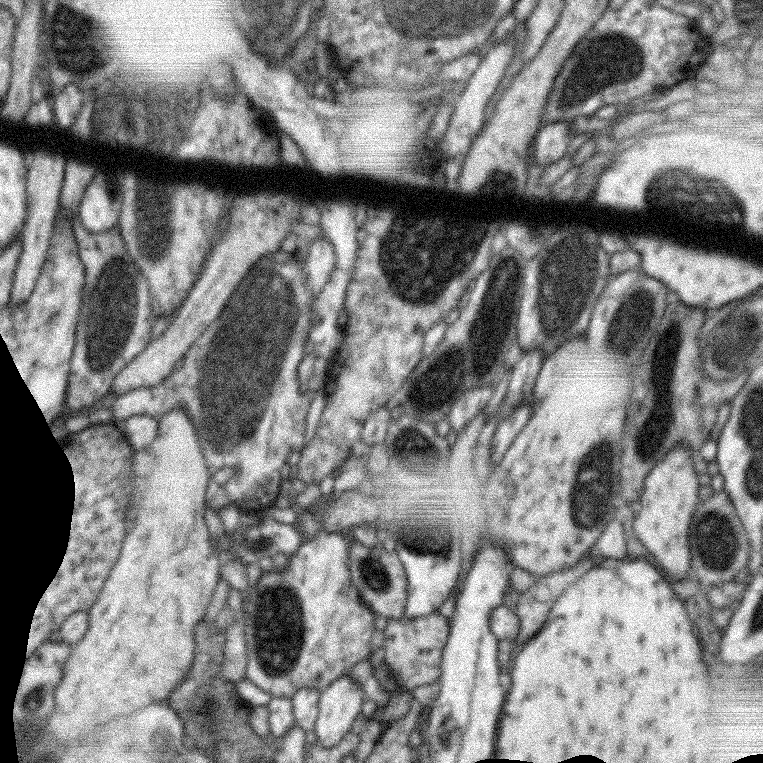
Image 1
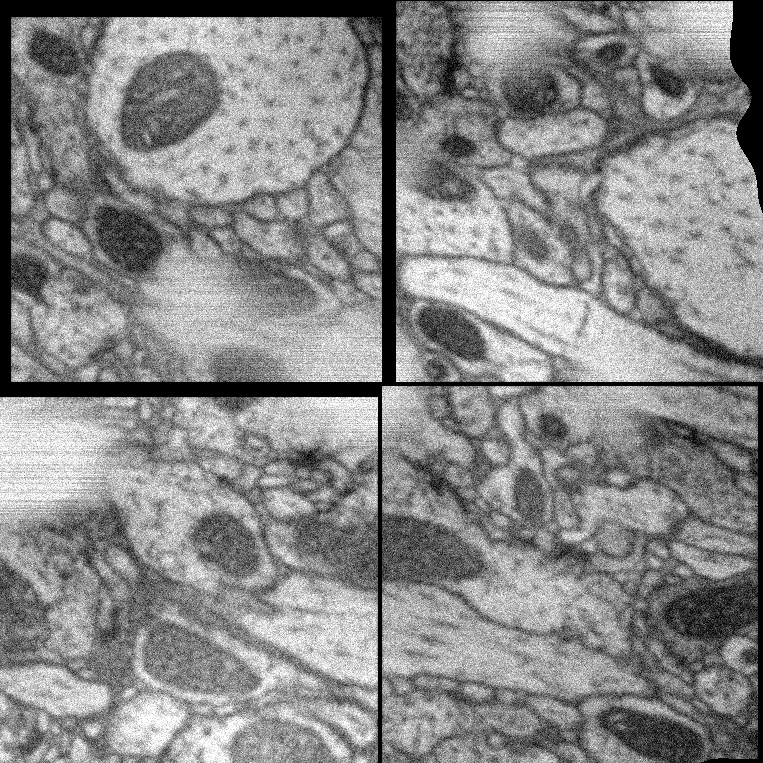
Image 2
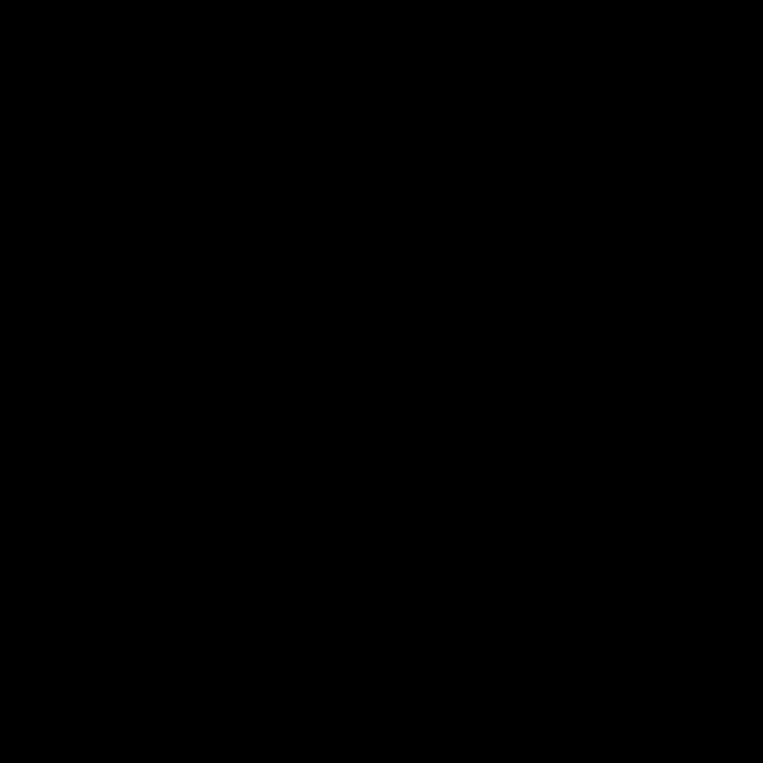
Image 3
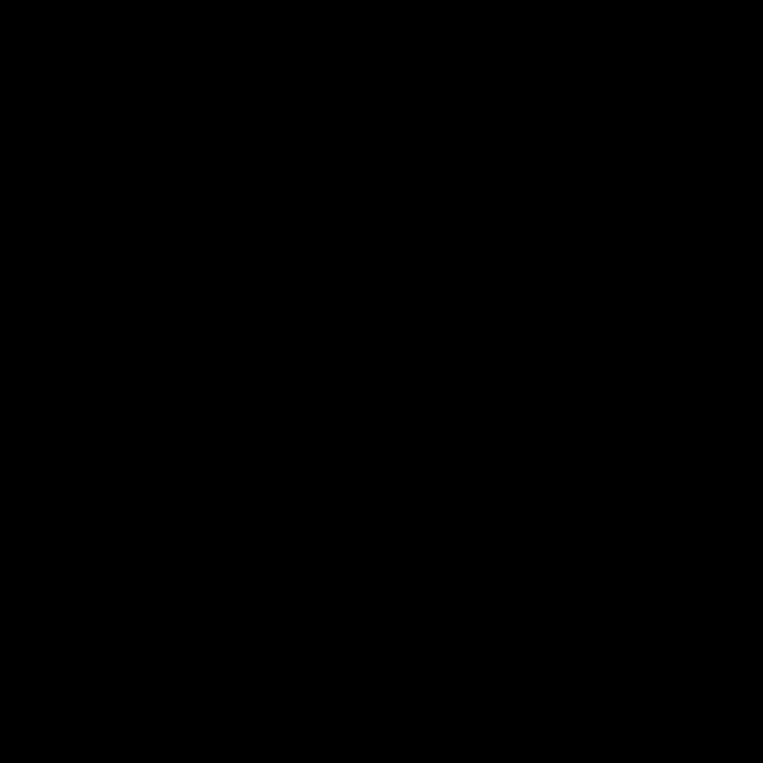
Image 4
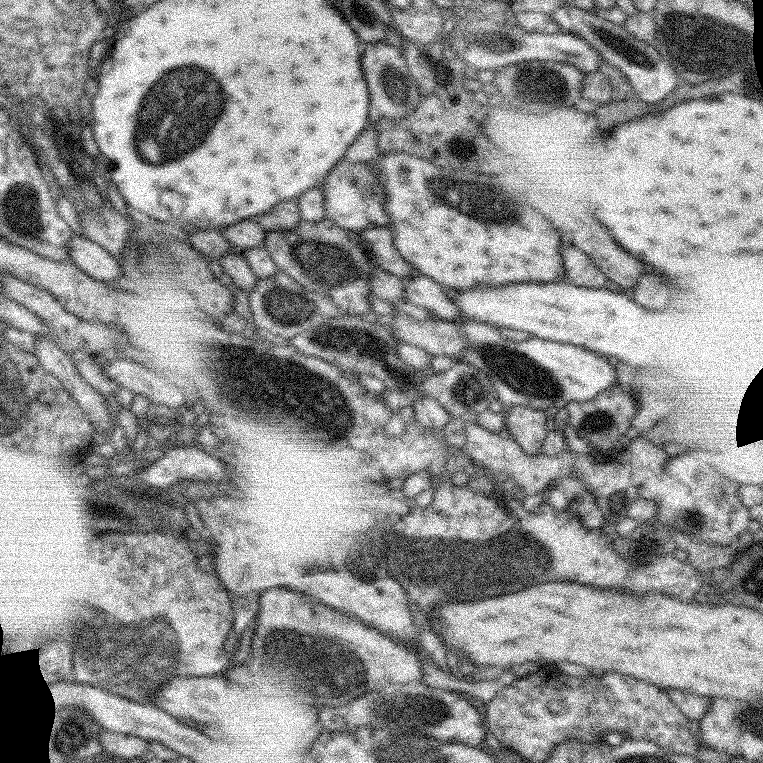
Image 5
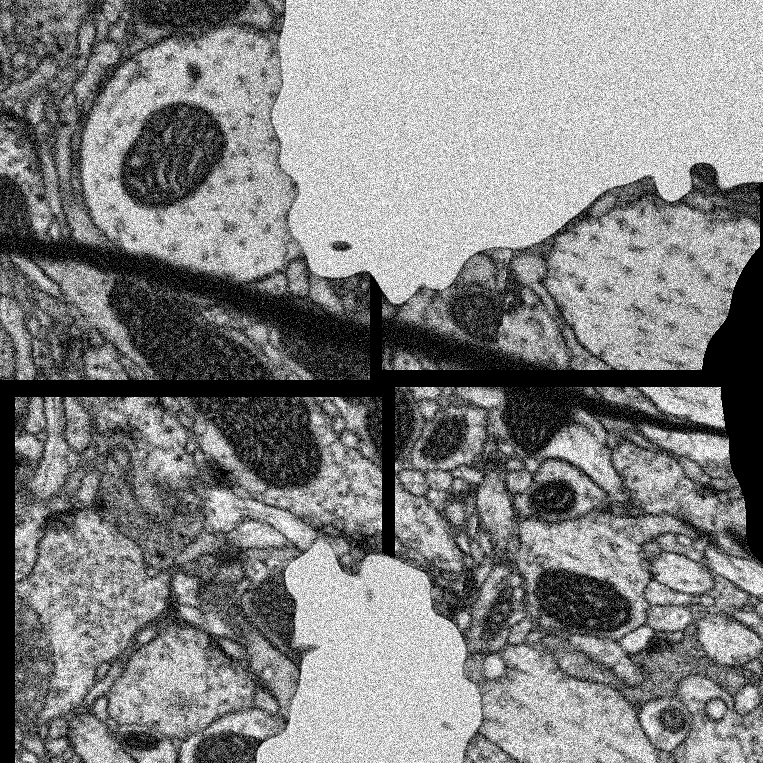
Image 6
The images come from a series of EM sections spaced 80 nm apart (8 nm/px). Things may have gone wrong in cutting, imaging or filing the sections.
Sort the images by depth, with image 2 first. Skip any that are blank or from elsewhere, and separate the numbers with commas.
2, 5, 1, 6

